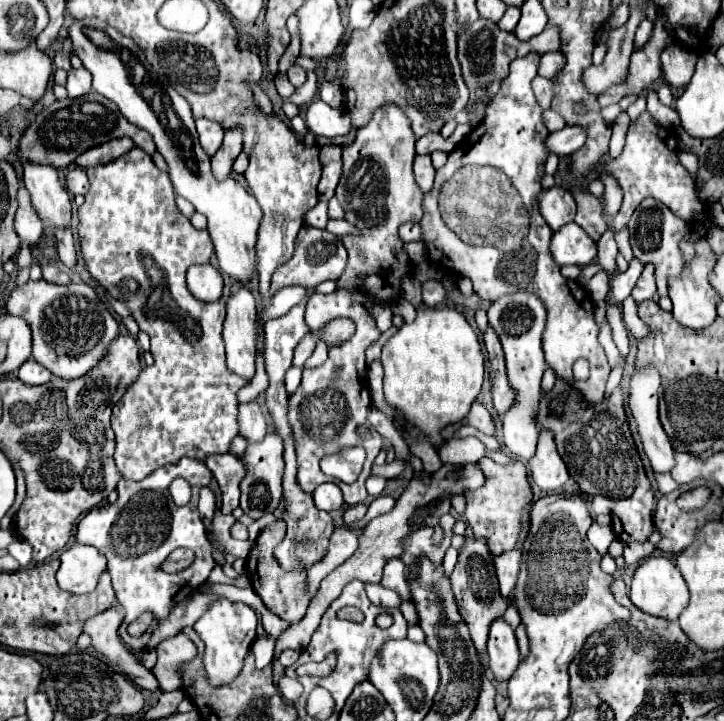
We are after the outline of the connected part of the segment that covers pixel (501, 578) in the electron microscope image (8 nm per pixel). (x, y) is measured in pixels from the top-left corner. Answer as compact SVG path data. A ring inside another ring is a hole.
M518 548L502 552L500 556L494 556L494 568L496 568L496 576L498 576L498 584L500 584L500 594L504 598L510 596L518 572L520 572L520 556L522 552Z

